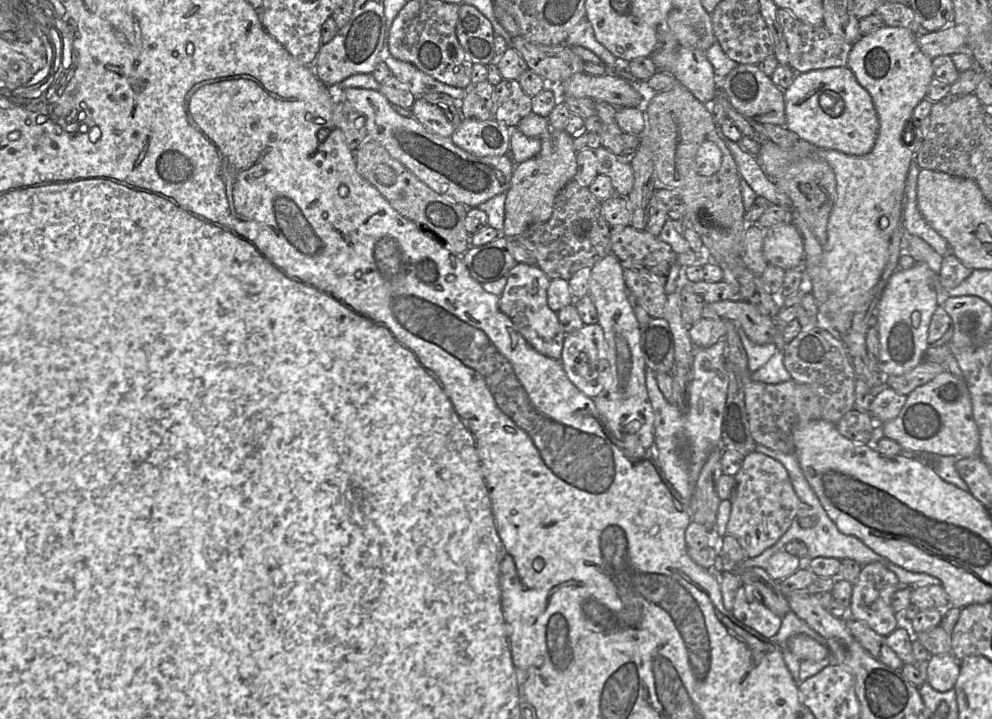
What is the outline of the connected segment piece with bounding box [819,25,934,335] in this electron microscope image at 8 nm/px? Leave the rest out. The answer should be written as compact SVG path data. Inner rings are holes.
M884 27L862 36L853 44L848 67L859 84L871 95L879 120L879 132L873 149L862 156L852 156L832 149L820 149L819 156L832 168L836 178L836 201L827 224L827 241L822 246L823 260L829 274L829 327L835 334L843 335L851 329L852 319L861 300L878 283L889 258L892 234L903 215L903 197L913 152L908 147L905 125L911 123L915 107L926 98L934 72L932 60L919 48L917 34L902 27ZM881 217L888 219L888 226L881 229Z

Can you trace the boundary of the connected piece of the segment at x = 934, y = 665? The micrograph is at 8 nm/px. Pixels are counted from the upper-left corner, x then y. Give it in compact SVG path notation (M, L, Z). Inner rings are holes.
M952 653L934 655L926 667L927 682L938 692L954 688L960 665Z

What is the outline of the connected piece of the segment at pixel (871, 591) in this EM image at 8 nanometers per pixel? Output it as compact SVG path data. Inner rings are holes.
M880 562L863 565L858 579L852 584L849 616L861 621L881 636L887 637L901 624L901 618L894 612L891 605L893 593L901 587L897 576Z

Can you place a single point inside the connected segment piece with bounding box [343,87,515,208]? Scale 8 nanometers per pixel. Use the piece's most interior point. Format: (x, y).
(471, 180)

